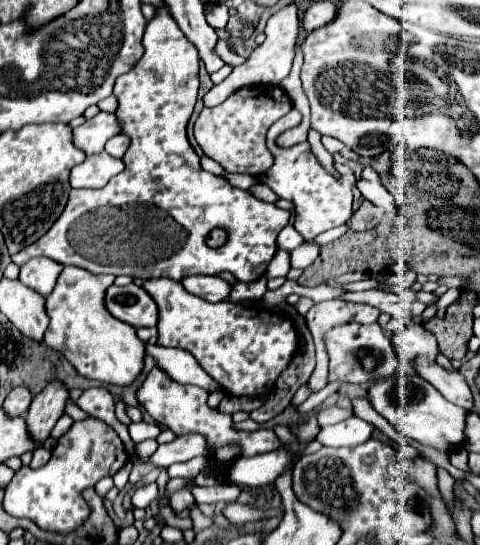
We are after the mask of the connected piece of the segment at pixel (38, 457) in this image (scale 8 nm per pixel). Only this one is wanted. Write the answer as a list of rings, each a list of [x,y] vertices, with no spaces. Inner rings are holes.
[[[35,448],[33,450],[33,460],[31,460],[31,468],[39,468],[39,466],[43,466],[43,464],[47,464],[47,460],[51,458],[51,452],[47,450],[47,448]]]

